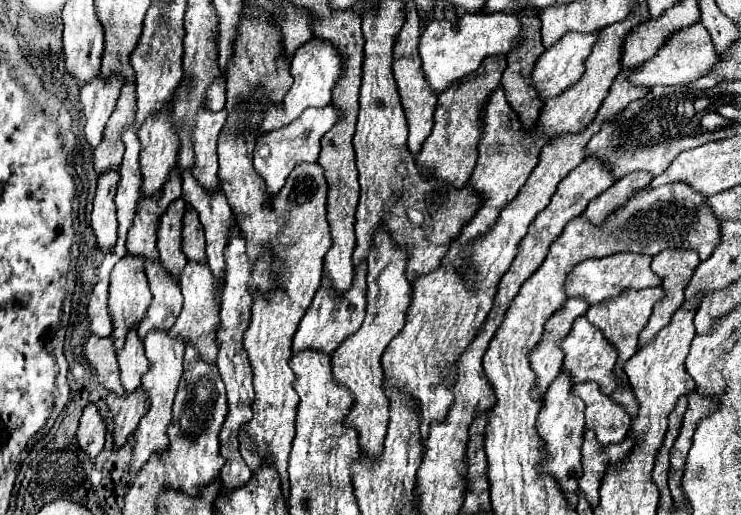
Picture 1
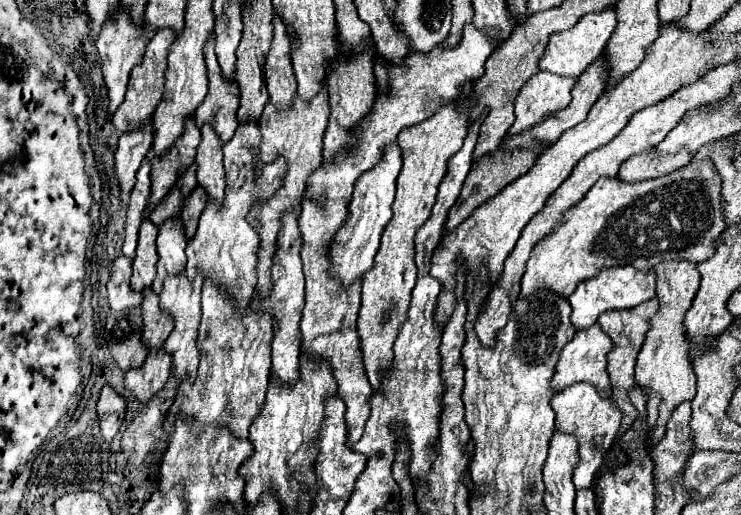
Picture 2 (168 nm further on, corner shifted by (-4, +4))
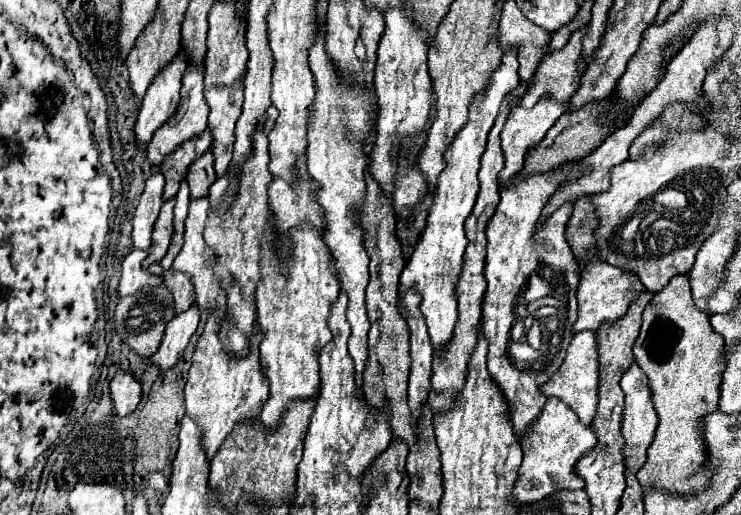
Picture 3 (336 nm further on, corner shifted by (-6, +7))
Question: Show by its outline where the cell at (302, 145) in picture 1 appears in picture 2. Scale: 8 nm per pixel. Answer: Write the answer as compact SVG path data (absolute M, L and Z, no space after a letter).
M239 124L237 130L229 142L223 146L225 154L225 198L221 204L213 204L213 200L207 202L205 212L201 214L197 236L193 236L187 244L187 276L195 278L197 272L201 272L207 278L213 278L221 290L225 290L231 298L237 300L239 310L247 306L247 302L253 296L253 288L257 284L255 276L255 264L257 264L257 246L259 236L249 228L245 216L249 210L269 200L273 192L281 186L281 178L287 170L285 158L277 158L275 162L263 166L261 176L255 178L261 134L257 124Z

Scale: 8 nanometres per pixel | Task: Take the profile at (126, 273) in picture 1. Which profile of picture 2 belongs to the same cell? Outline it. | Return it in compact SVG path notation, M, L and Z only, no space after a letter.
M145 220L141 224L139 232L139 244L137 244L137 256L133 260L133 278L131 278L131 288L141 292L145 286L151 286L155 280L155 264L157 264L157 238L159 228L151 222Z

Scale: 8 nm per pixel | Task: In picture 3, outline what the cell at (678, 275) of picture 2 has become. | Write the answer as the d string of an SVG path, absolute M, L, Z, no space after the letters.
M689 275L671 277L643 311L643 325L633 345L633 355L639 367L643 367L643 373L647 373L651 401L659 415L659 427L647 461L637 473L645 491L651 483L671 493L697 493L707 485L711 473L703 467L705 447L699 437L699 419L705 413L717 411L719 385L725 369L723 347L725 341L711 329L709 315L693 303Z

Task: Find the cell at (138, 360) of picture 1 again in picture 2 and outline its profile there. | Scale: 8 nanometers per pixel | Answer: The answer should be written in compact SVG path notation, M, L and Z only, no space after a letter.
M143 290L143 320L145 320L145 346L157 350L173 330L173 316L159 306L159 296L151 290Z

